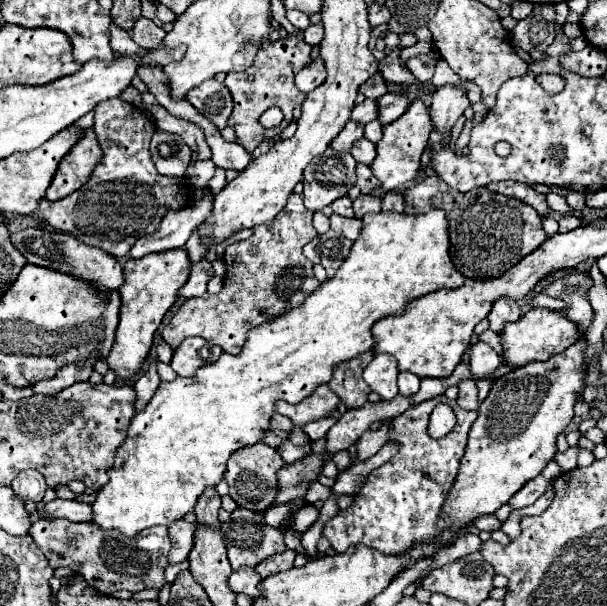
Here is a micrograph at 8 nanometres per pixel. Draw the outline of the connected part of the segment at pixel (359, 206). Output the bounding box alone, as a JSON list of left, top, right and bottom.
[354,194,380,218]

